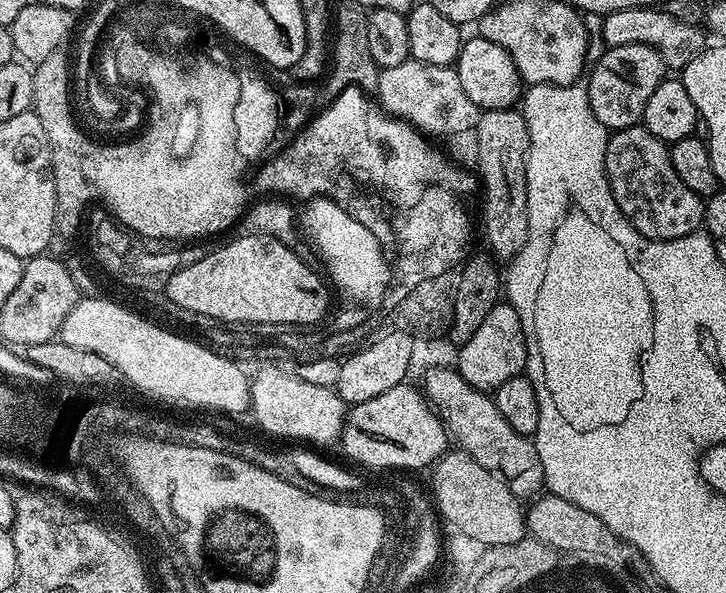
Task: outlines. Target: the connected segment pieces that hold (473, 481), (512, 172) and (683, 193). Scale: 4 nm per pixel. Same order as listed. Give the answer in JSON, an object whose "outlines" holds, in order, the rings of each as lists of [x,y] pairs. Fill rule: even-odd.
{"outlines":[[[[449,450],[436,461],[431,472],[430,496],[444,524],[453,524],[462,535],[469,536],[467,539],[477,545],[509,545],[525,539],[526,508],[521,497],[512,493],[506,482],[494,478],[490,470],[478,466],[470,454]]],[[[515,107],[481,111],[480,121],[474,133],[476,135],[474,164],[480,167],[478,180],[482,185],[482,199],[488,203],[488,228],[483,235],[493,248],[491,251],[501,261],[504,259],[504,262],[508,262],[522,250],[522,246],[528,240],[526,194],[528,127],[524,121],[524,113]]],[[[643,126],[613,131],[606,146],[606,174],[614,202],[622,214],[651,240],[673,240],[697,231],[704,223],[704,200],[678,178],[670,162],[669,145]]]]}

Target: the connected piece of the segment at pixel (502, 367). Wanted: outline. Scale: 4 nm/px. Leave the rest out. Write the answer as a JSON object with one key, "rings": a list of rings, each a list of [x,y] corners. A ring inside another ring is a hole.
{"rings":[[[501,302],[486,314],[482,326],[470,334],[465,344],[459,345],[454,361],[456,371],[470,382],[479,392],[495,393],[502,382],[510,382],[510,378],[521,375],[528,366],[528,351],[526,350],[526,337],[522,330],[522,322],[518,318],[518,310],[507,302]]]}

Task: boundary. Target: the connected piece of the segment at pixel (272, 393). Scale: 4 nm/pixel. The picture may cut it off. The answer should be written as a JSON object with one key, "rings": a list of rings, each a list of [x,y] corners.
{"rings":[[[268,366],[265,372],[260,372],[251,381],[252,402],[250,405],[251,415],[256,415],[256,420],[272,436],[289,436],[292,440],[309,440],[309,445],[333,444],[340,439],[340,433],[344,430],[344,417],[346,405],[344,399],[333,389],[313,386],[310,382],[302,382],[291,371],[283,372],[283,367]]]}

